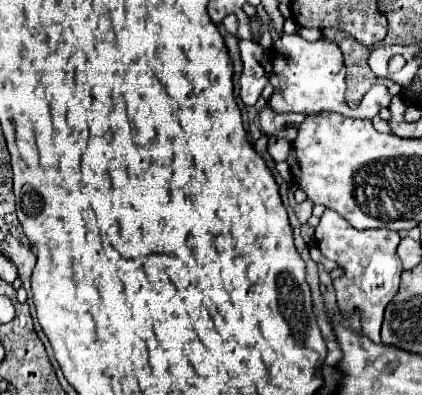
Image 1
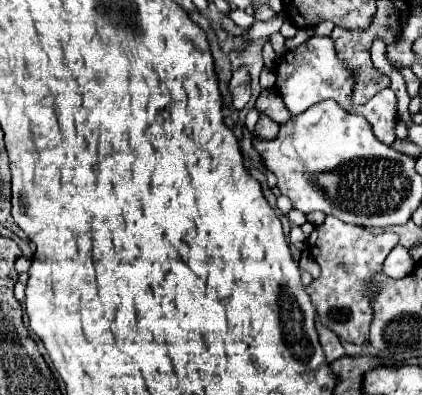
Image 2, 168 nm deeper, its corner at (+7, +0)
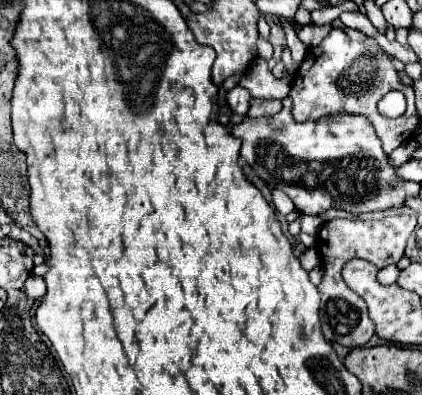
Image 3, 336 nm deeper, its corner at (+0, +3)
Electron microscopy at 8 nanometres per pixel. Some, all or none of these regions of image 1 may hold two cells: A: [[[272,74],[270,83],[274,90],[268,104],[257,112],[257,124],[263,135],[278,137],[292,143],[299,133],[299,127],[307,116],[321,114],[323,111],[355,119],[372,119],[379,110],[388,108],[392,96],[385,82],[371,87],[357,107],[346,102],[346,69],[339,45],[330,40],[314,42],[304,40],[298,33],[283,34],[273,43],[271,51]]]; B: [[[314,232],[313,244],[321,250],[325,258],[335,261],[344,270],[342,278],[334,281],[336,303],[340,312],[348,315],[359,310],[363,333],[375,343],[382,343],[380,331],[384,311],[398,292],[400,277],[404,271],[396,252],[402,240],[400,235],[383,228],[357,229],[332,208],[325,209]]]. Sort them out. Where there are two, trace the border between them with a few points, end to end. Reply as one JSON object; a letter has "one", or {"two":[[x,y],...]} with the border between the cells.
{"A":{"two":[[267,104],[276,113],[299,112],[307,115]]},"B":"one"}

